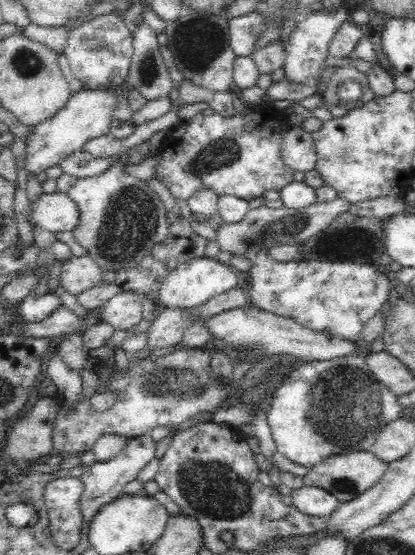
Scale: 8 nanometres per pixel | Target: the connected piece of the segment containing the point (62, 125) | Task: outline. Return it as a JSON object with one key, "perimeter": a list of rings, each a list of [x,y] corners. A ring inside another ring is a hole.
{"perimeter":[[[109,88],[83,89],[73,92],[67,103],[52,118],[32,127],[25,141],[25,167],[28,175],[37,175],[48,167],[57,165],[67,155],[79,151],[89,141],[100,135],[106,135],[113,121],[111,111],[117,101],[117,90]]]}

